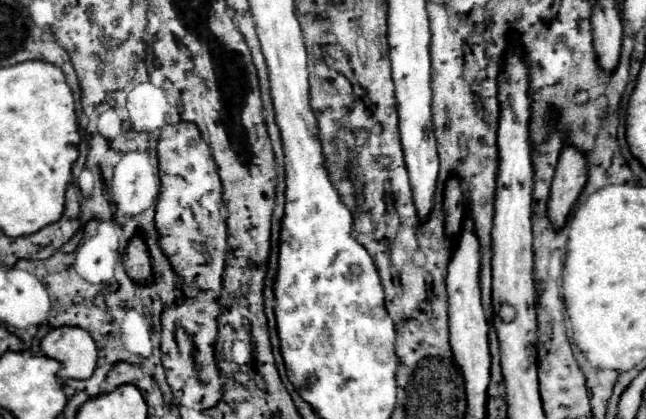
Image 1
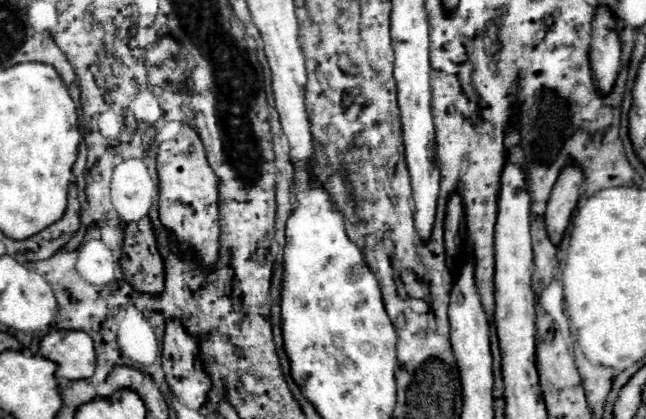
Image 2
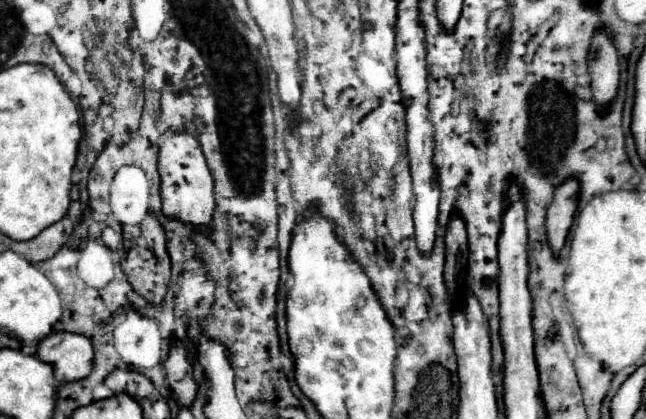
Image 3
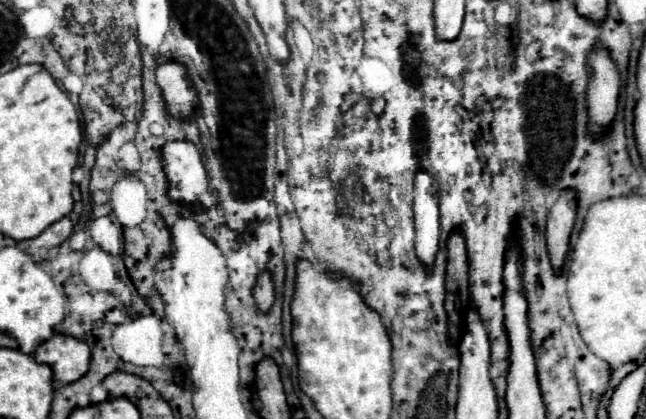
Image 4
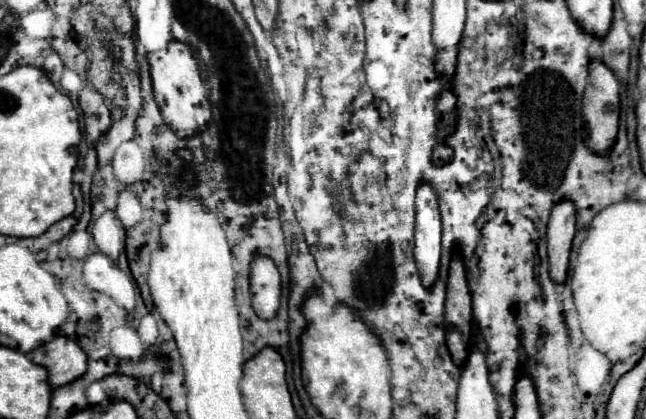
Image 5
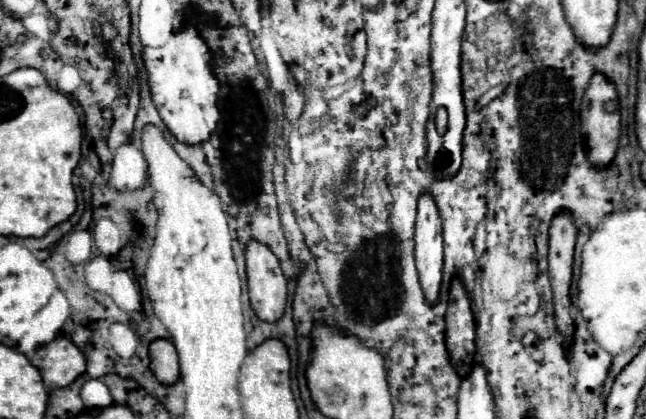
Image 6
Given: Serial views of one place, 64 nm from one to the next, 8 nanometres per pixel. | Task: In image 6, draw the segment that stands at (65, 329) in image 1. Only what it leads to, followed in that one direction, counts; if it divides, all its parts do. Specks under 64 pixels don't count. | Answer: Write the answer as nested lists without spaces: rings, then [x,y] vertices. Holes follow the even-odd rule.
[[[58,336],[52,344],[38,348],[30,360],[40,372],[44,384],[62,388],[72,384],[86,370],[84,354],[72,344],[72,340]]]

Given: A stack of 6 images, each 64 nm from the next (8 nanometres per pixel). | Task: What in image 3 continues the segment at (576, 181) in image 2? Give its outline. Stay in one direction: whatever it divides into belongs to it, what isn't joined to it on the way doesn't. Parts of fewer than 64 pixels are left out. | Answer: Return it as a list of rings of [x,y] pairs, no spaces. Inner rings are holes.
[[[568,178],[564,180],[556,192],[554,192],[554,200],[548,206],[546,212],[546,232],[548,232],[548,244],[554,250],[554,254],[558,256],[568,230],[572,226],[576,208],[578,208],[578,194],[580,194],[580,184],[576,178]]]

